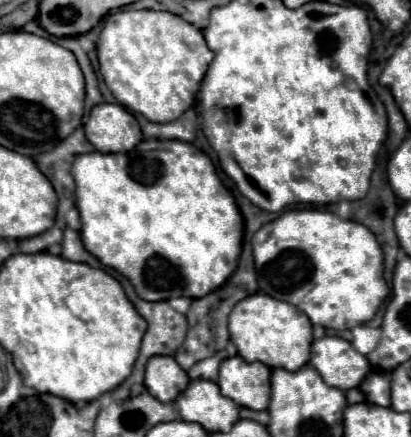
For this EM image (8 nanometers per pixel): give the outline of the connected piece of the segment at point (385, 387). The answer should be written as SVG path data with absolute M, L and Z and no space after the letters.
M373 371L363 379L363 383L359 385L359 391L365 395L367 403L389 407L391 405L389 381L391 381L391 375L387 371Z

